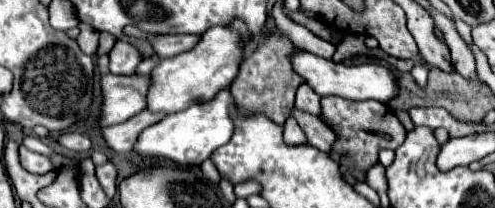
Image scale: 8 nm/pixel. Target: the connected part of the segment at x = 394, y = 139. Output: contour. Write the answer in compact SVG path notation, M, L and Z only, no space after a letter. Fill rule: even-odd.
M324 96L322 98L322 114L330 126L330 130L336 134L336 142L332 146L332 152L340 156L340 164L350 170L362 170L368 172L378 162L378 152L384 148L396 150L406 140L406 128L402 128L400 120L394 116L390 108L384 108L382 102L376 100L344 100L340 96ZM372 132L384 132L388 134L388 140L372 136Z

